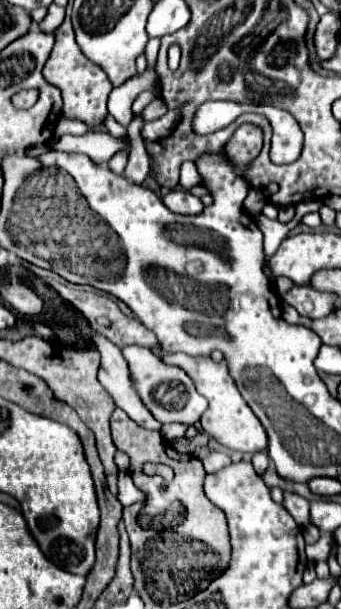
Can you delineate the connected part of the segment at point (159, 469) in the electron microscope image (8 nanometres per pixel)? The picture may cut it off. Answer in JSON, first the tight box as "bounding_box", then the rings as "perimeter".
{"bounding_box":[143,464,174,487],"perimeter":[[[146,464],[147,468],[145,465],[143,466],[143,472],[147,475],[160,475],[163,477],[164,482],[163,486],[166,487],[173,479],[174,477],[174,472],[171,470],[170,467],[163,465],[163,464]]]}

